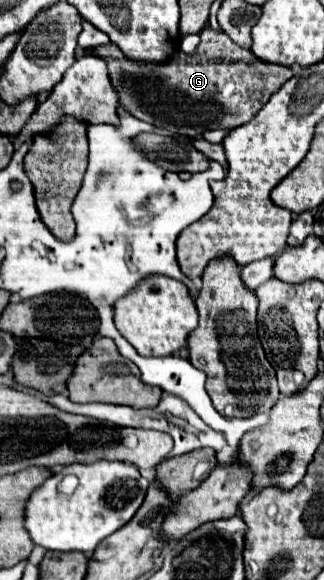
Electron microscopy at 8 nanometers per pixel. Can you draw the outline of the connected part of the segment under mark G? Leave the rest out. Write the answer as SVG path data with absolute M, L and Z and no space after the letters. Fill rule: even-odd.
M212 27L202 31L202 43L196 55L188 57L182 51L178 51L166 63L140 63L140 61L130 61L124 55L108 57L108 49L118 49L118 47L108 43L96 47L94 53L98 53L108 61L110 79L120 95L120 105L126 107L134 117L170 131L170 135L184 135L192 139L202 137L202 133L208 129L218 129L218 127L234 129L248 123L268 103L270 95L276 93L294 75L292 69L286 69L282 65L266 65L264 61L254 59L254 55L248 49L238 47L226 33L216 31Z

